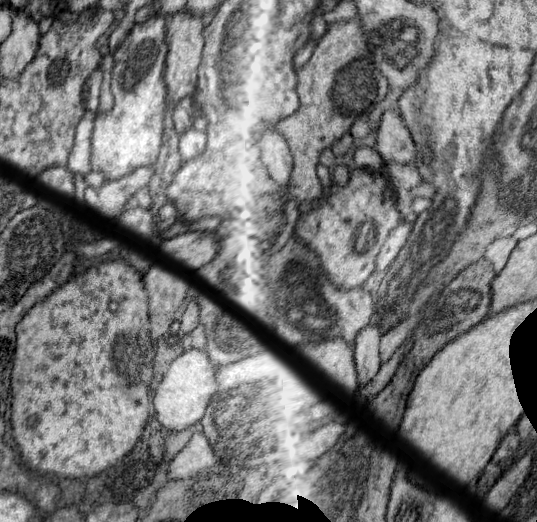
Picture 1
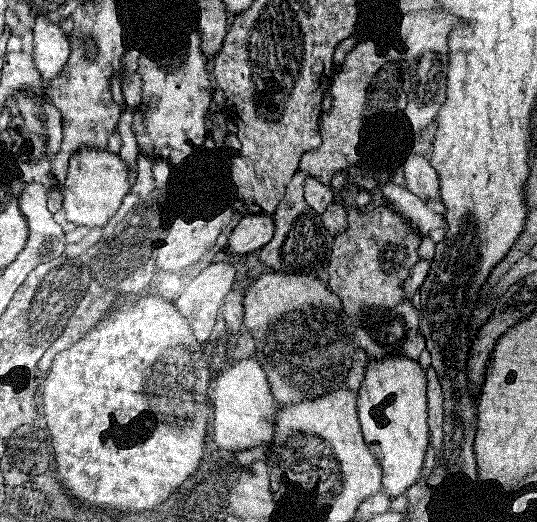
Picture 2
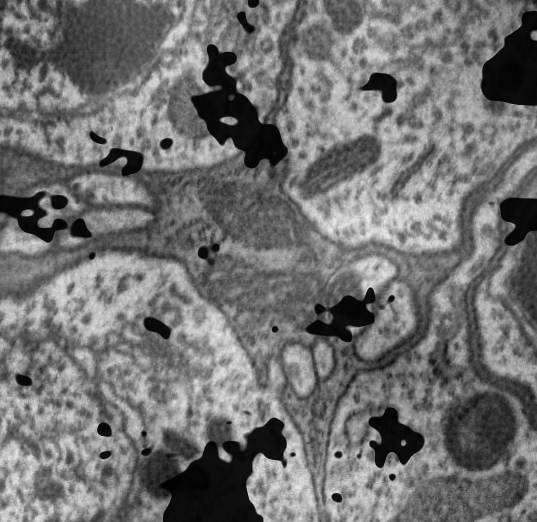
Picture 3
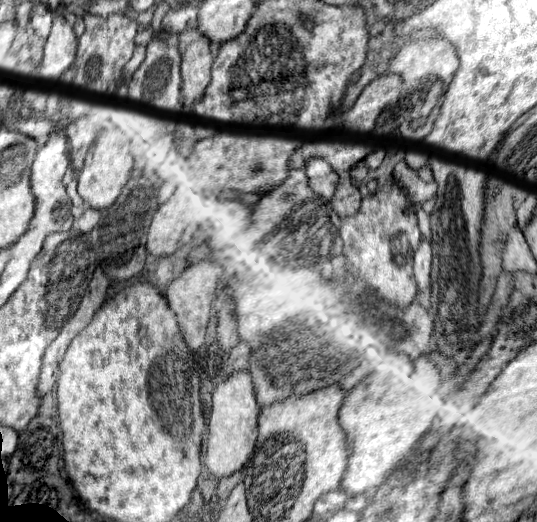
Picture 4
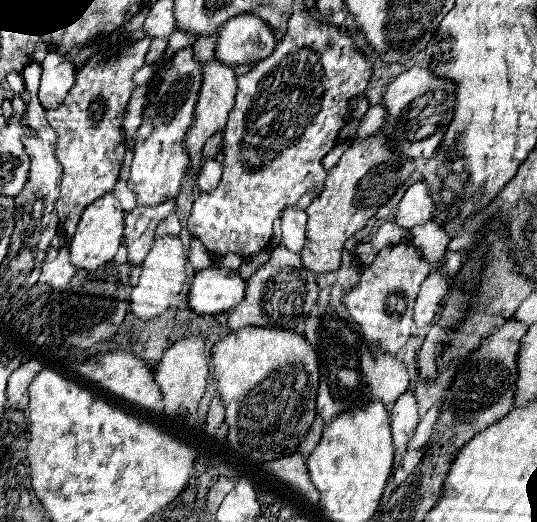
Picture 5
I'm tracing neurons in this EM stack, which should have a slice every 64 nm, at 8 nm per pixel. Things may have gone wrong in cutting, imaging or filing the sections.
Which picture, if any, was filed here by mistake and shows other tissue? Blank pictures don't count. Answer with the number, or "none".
3

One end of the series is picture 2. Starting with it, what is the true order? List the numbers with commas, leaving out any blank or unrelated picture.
2, 4, 1, 5

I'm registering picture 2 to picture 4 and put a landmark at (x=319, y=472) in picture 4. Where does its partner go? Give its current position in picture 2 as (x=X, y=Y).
(x=356, y=472)

